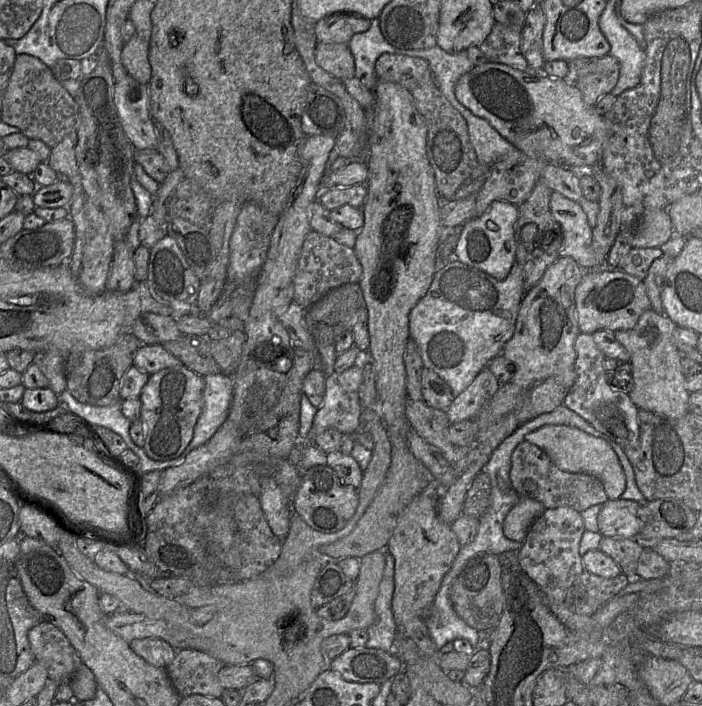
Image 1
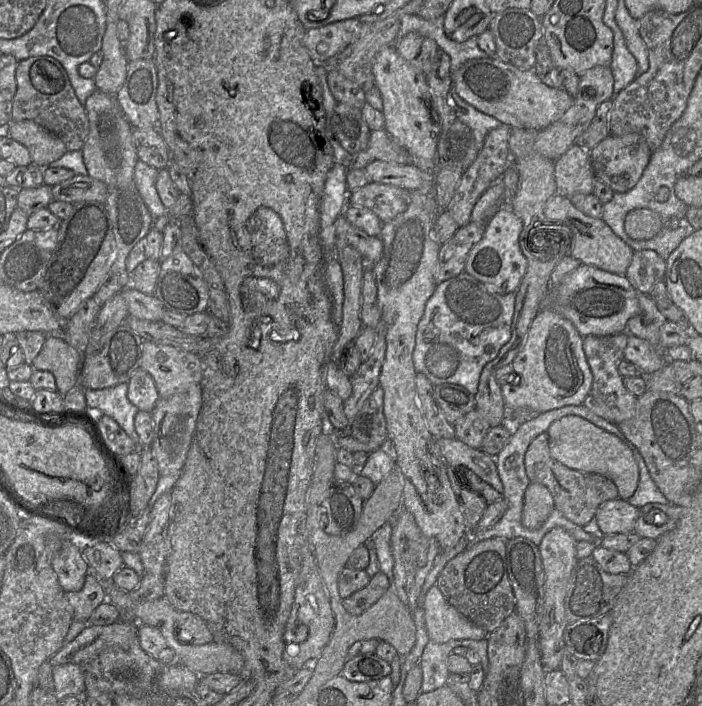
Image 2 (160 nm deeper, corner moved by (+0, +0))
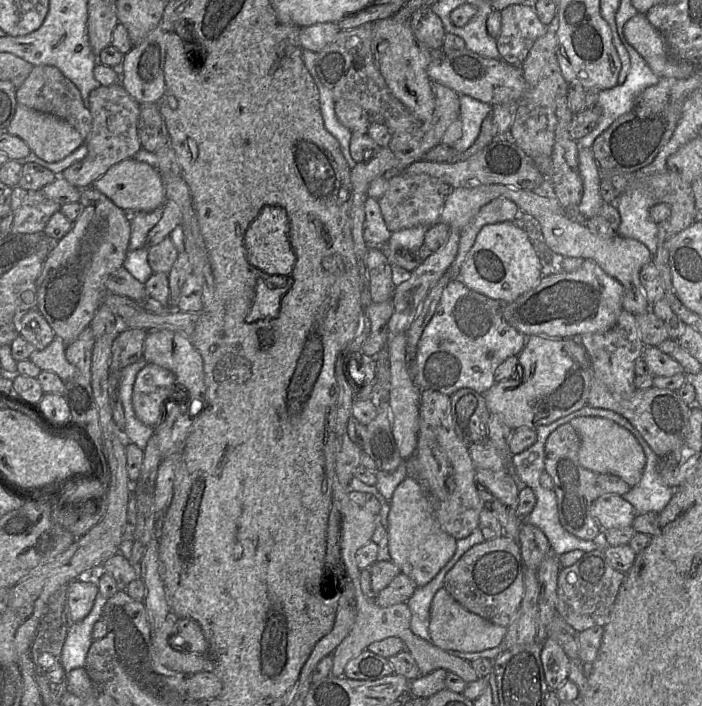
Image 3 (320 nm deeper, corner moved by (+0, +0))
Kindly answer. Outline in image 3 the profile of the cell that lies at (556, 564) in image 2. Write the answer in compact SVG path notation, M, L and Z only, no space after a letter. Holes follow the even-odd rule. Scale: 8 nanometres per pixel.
M547 637L542 644L540 659L549 689L556 690L568 680L570 659L553 638Z

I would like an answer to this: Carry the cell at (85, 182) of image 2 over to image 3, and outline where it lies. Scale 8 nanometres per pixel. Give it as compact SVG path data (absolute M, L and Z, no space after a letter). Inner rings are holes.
M134 158L127 159L111 167L93 183L92 187L104 194L117 207L128 214L151 212L163 207L167 201L161 175L157 169Z

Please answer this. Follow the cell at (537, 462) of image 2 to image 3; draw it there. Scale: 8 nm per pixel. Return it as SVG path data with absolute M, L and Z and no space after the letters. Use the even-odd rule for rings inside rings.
M569 423L559 426L545 442L545 472L553 481L559 521L563 528L579 539L593 541L602 530L591 515L593 502L605 494L622 496L631 487L618 476L600 474L582 467L578 459L580 445L580 436Z

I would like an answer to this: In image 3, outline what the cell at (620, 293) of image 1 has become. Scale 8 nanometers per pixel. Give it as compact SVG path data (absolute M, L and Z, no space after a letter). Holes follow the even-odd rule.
M584 260L579 269L573 272L545 274L528 292L511 303L502 303L504 320L525 336L538 335L549 338L579 339L587 333L601 333L611 329L617 322L623 308L624 289L621 283L609 276L593 260Z

